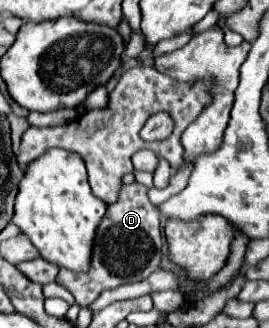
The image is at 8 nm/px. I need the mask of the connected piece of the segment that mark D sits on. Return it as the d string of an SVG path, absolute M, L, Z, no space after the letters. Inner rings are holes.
M135 182L123 184L119 190L119 198L107 206L107 212L95 230L91 268L85 274L61 268L57 282L63 284L75 296L79 306L87 306L107 288L117 288L121 284L145 280L151 272L159 268L159 260L161 260L159 210L149 202L147 186Z

